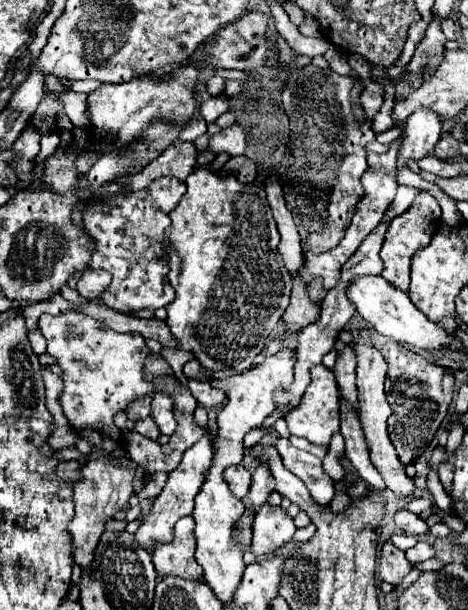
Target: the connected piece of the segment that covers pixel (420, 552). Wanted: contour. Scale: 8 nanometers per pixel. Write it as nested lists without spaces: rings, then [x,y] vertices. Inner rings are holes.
[[[416,543],[414,547],[410,547],[406,551],[406,557],[410,559],[410,563],[418,563],[418,561],[426,561],[430,557],[434,557],[434,547],[428,545],[428,543]]]

